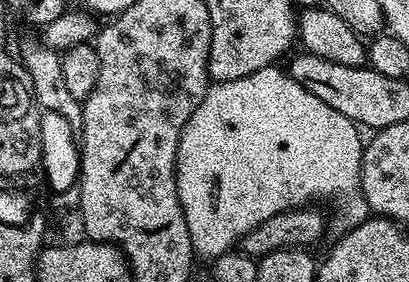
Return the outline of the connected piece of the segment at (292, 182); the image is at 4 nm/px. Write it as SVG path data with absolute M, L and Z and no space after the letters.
M273 64L262 68L258 72L250 72L238 80L229 82L218 82L209 85L206 96L198 108L190 116L190 120L184 125L184 131L178 144L176 153L176 187L178 188L178 200L182 212L186 216L186 228L190 228L190 240L192 241L193 251L208 260L215 260L219 254L226 254L233 249L243 239L244 235L249 234L262 220L270 220L270 216L278 216L282 212L293 208L304 208L309 204L316 204L319 198L336 198L340 205L340 210L344 213L345 227L351 228L362 224L365 218L369 217L368 205L364 203L364 196L360 193L360 165L364 159L365 139L362 137L361 127L355 122L350 121L342 112L334 112L330 104L323 100L318 100L314 92L302 88L298 80L294 80L287 72L287 69Z

